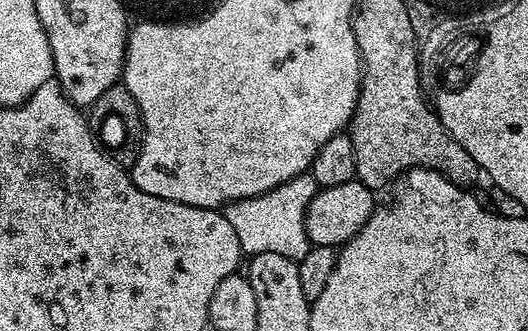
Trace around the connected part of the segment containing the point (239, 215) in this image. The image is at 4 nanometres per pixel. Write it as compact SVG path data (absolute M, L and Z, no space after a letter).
M302 175L292 177L287 183L257 197L236 202L228 210L227 216L239 235L242 254L274 253L289 257L295 262L307 255L311 242L305 230L305 214L308 213L309 204L318 188L317 180L313 176Z

